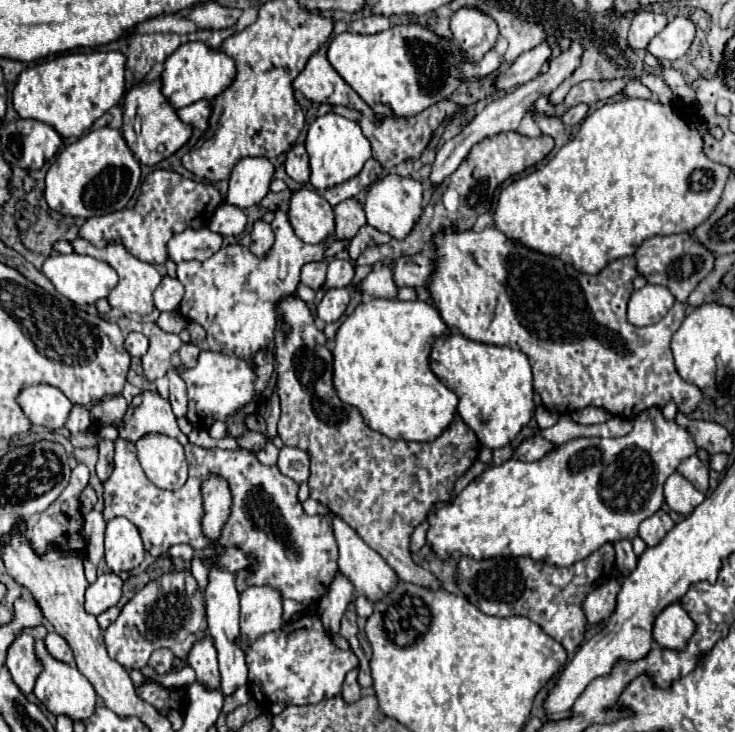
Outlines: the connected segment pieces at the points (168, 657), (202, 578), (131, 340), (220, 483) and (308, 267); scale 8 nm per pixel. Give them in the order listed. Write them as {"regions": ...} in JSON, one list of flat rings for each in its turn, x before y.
{"regions":[[[157,649,157,651,153,651,153,655,151,655,151,659,149,659,149,665,151,665,157,673,165,675,165,673,171,671,173,659,175,659,175,655,173,655,171,649]],[[191,561,191,573,199,583,199,589,205,591,207,583,209,583,209,571,205,569,205,565,201,565,201,561]],[[129,333,125,339,125,349,133,355,133,357,143,357,147,353,149,341,143,333]],[[209,477,203,483,203,501,205,501,203,533,211,539,211,545,217,547,215,539,221,533,221,525,225,525,229,517,229,505,231,505,231,493,227,481,221,477]],[[325,261,305,263,303,269,301,269,301,283,317,291,325,283,325,271,327,271,327,263]]]}

